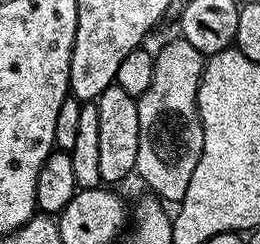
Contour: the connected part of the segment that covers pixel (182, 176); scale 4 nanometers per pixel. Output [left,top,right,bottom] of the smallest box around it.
[135,41,204,205]

